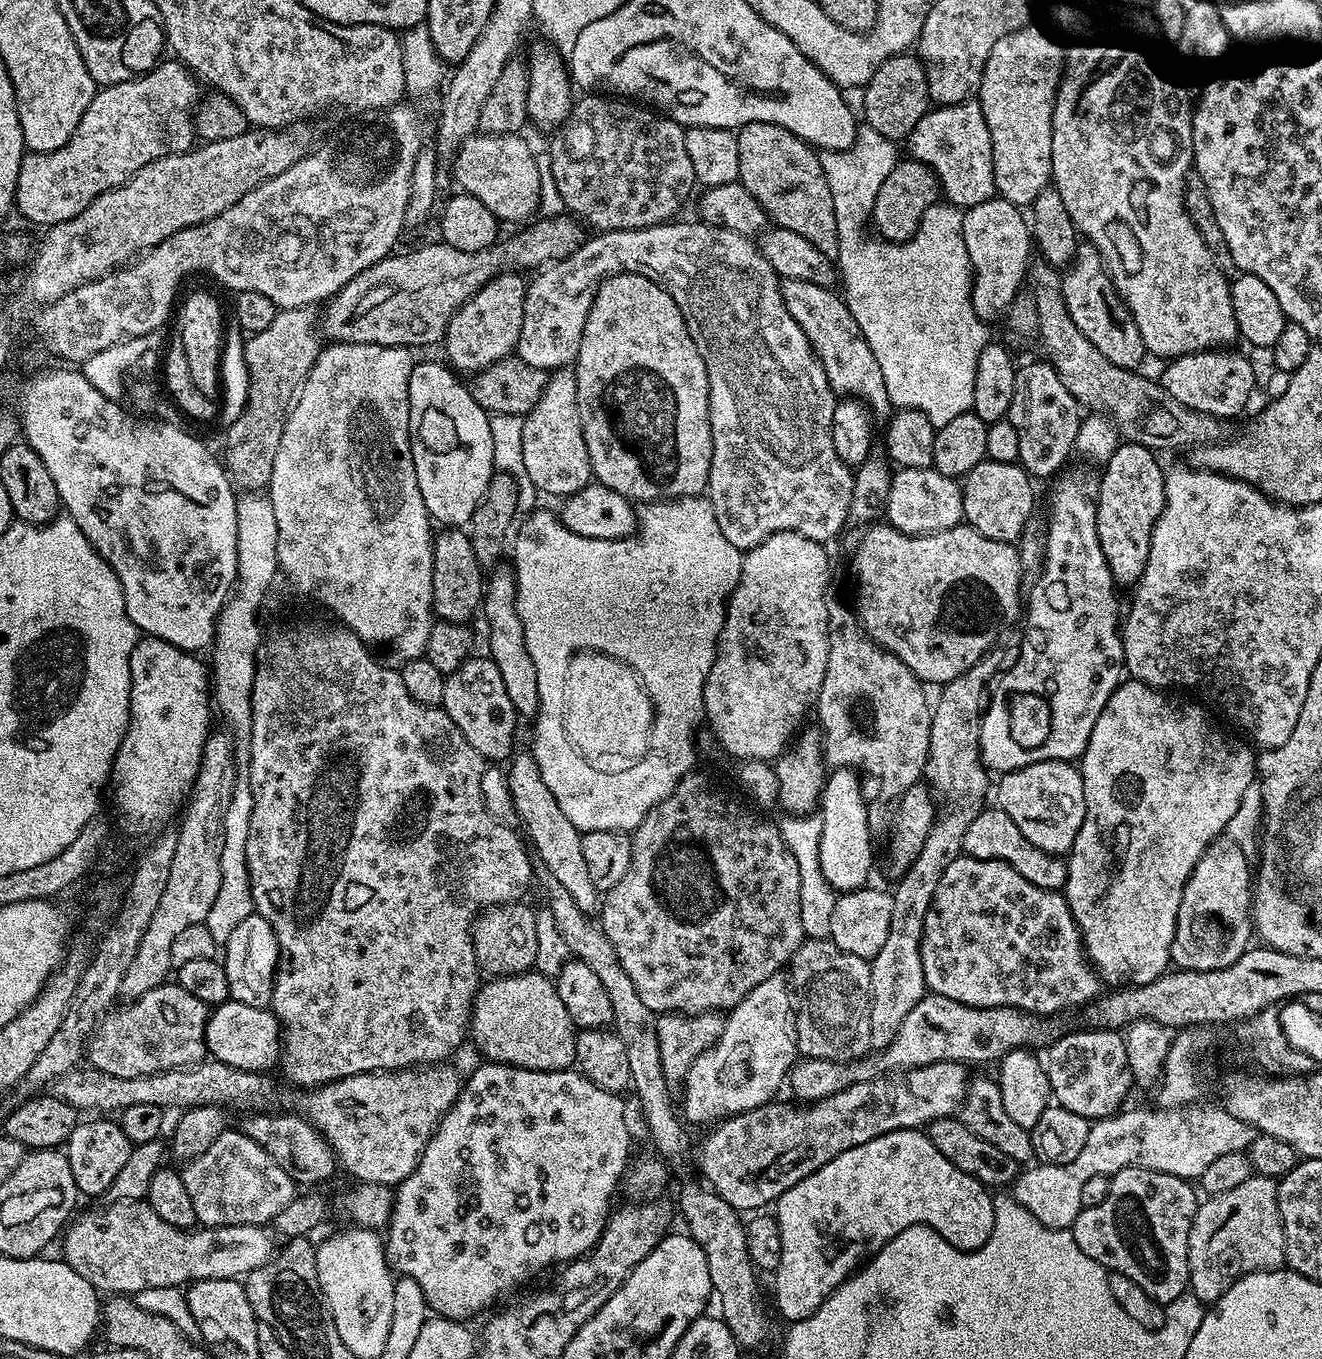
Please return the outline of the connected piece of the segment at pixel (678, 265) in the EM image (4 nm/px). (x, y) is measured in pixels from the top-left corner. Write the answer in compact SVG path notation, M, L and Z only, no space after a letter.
M703 222L696 224L655 224L642 230L614 230L613 232L601 232L592 234L584 241L584 245L574 254L570 254L565 260L557 260L555 264L547 265L533 280L529 279L524 293L524 313L522 314L522 334L518 334L515 355L530 367L538 367L545 370L555 370L571 365L576 359L580 343L582 342L582 330L586 326L586 318L590 314L590 306L594 302L596 292L600 284L608 276L616 276L619 272L629 272L650 278L656 284L661 284L678 302L678 310L682 310L682 318L686 322L686 330L690 330L690 338L694 338L694 346L698 346L698 354L702 354L702 362L706 362L708 371L708 409L710 410L710 426L712 427L712 457L710 458L710 474L706 495L712 503L714 514L718 518L718 526L722 534L726 534L727 540L733 546L747 550L758 546L770 534L779 532L797 532L811 540L829 542L840 531L844 524L849 523L850 498L854 494L854 472L847 464L838 458L838 450L834 450L834 438L832 437L832 423L834 422L834 410L838 403L838 397L832 391L830 382L824 373L824 367L816 352L810 346L806 334L802 334L802 326L790 318L790 310L786 310L786 302L780 293L781 277L762 258L760 249L755 239L743 236L737 232L731 232L728 228L715 228Z

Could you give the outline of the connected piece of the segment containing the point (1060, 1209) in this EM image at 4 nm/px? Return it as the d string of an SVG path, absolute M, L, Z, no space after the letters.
M1193 1102L1174 1108L1129 1107L1114 1116L1105 1116L1092 1124L1090 1134L1086 1134L1086 1146L1082 1146L1074 1162L1040 1162L1035 1165L1037 1168L1025 1167L1011 1185L1010 1195L1026 1210L1030 1210L1030 1214L1034 1214L1042 1226L1071 1229L1081 1210L1082 1185L1090 1178L1111 1178L1118 1170L1141 1168L1195 1181L1202 1170L1206 1170L1210 1162L1222 1158L1222 1154L1234 1154L1249 1148L1254 1135L1252 1125L1234 1118L1234 1114L1227 1112L1219 1103L1204 1103Z

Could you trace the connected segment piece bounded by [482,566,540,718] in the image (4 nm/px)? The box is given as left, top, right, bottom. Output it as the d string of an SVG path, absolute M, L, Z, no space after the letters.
M497 566L491 569L486 580L484 599L482 601L482 617L488 623L487 655L498 666L502 674L502 682L506 685L506 694L510 702L514 702L517 717L535 717L540 708L538 702L538 670L534 670L534 658L530 658L530 650L524 645L524 627L522 618L516 612L516 574L511 567Z

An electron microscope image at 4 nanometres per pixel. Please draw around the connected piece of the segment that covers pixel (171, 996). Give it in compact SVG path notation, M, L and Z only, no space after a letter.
M165 982L123 1006L124 1009L112 1008L93 1032L86 1053L91 1067L118 1078L138 1078L171 1068L186 1068L205 1059L204 1035L210 1008L194 998L190 990L182 990L175 982Z

